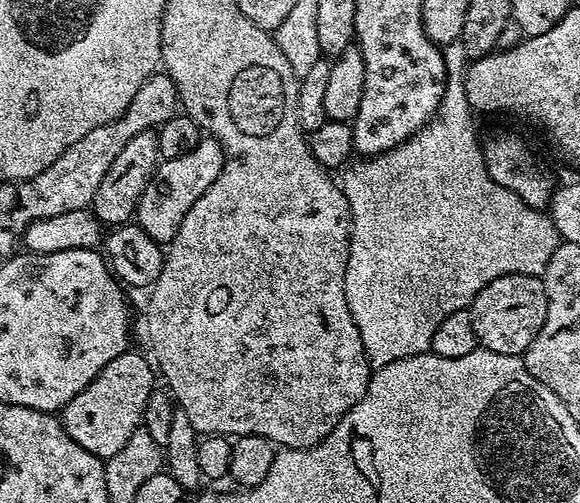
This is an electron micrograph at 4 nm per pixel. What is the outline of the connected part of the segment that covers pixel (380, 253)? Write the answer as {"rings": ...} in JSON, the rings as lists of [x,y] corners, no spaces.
{"rings":[[[463,44],[444,47],[445,95],[439,113],[403,144],[366,157],[358,166],[346,165],[339,174],[353,225],[345,273],[347,308],[351,308],[373,368],[426,353],[433,345],[435,328],[451,312],[468,310],[491,280],[508,274],[544,275],[547,260],[563,241],[545,210],[531,208],[515,192],[491,180],[483,142],[480,137],[477,139],[477,126],[473,123],[475,111],[467,100],[465,71],[471,59],[461,58],[462,47]]]}

